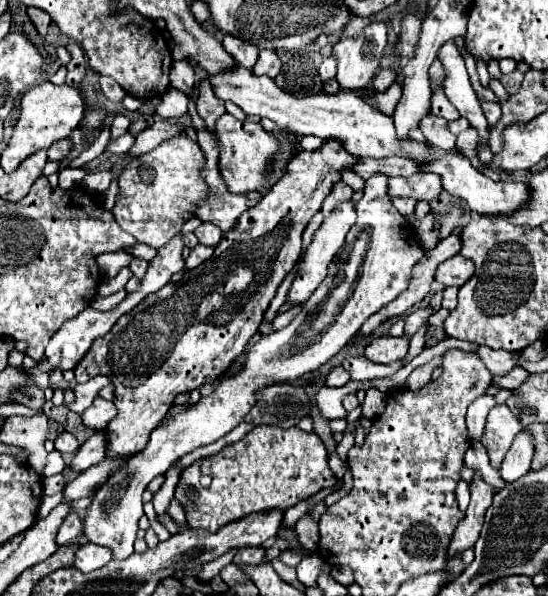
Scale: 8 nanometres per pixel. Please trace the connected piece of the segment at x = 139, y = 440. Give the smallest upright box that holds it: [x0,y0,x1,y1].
[74,141,356,459]

